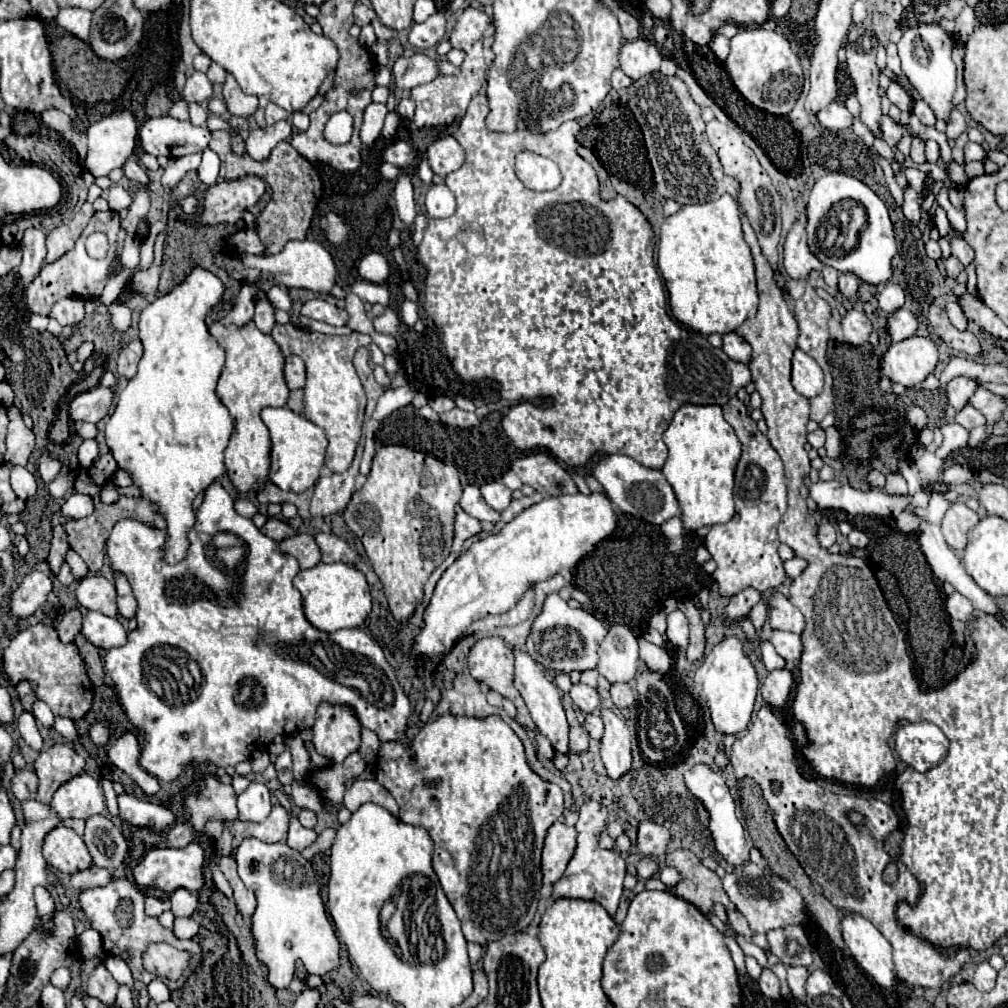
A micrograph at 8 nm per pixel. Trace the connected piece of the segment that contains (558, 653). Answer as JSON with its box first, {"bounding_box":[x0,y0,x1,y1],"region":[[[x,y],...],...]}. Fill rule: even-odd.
{"bounding_box":[526,594,608,672],"region":[[[550,594],[544,602],[542,614],[534,620],[532,632],[526,642],[528,654],[546,668],[572,672],[572,670],[588,670],[598,664],[598,646],[602,638],[608,634],[608,628],[590,612],[576,608],[572,610],[558,594]]]}

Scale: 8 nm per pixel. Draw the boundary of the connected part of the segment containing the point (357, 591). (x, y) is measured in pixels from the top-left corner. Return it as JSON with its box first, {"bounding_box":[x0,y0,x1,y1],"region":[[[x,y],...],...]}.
{"bounding_box":[294,562,372,632],"region":[[[320,562],[314,568],[300,570],[298,576],[294,578],[294,588],[302,594],[302,606],[304,606],[306,620],[322,632],[336,632],[342,628],[358,628],[364,624],[364,620],[372,608],[370,586],[368,586],[364,574],[350,564]]]}

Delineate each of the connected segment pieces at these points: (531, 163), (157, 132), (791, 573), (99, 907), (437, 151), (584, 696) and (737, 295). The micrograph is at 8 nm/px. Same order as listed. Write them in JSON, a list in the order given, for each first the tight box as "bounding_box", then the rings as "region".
[{"bounding_box":[516,150,562,190],"region":[[[528,150],[516,156],[516,176],[530,190],[554,190],[562,182],[562,174],[552,160]]]},{"bounding_box":[138,116,210,158],"region":[[[158,116],[148,118],[140,126],[138,138],[144,152],[178,158],[192,152],[202,152],[210,142],[210,130],[176,120],[172,116]]]},{"bounding_box":[784,558,806,578],"region":[[[792,558],[792,560],[786,560],[784,562],[784,572],[788,578],[796,578],[800,576],[800,572],[806,568],[806,562],[800,560],[800,558]]]},{"bounding_box":[80,876,202,990],"region":[[[112,876],[110,882],[106,886],[100,888],[88,888],[80,892],[80,906],[86,914],[86,918],[90,920],[92,928],[96,928],[102,934],[102,946],[108,954],[120,956],[122,960],[126,960],[126,964],[132,970],[132,976],[144,984],[148,984],[154,976],[142,966],[142,954],[146,952],[146,946],[150,944],[165,942],[176,947],[178,950],[185,950],[192,954],[190,963],[184,974],[177,980],[167,980],[167,987],[169,990],[177,990],[182,988],[184,982],[199,969],[200,960],[202,960],[202,950],[200,945],[195,940],[181,940],[178,939],[172,929],[168,929],[160,925],[156,918],[146,916],[144,912],[144,892],[140,886],[136,886],[134,880],[122,876],[116,878]]]},{"bounding_box":[426,136,466,178],"region":[[[444,136],[428,148],[426,156],[428,156],[428,164],[430,164],[432,172],[446,178],[446,174],[450,174],[462,166],[466,154],[454,136]]]},{"bounding_box":[570,682,600,714],"region":[[[582,682],[578,684],[572,684],[570,688],[570,698],[574,702],[576,708],[580,708],[584,714],[592,714],[600,708],[600,696],[596,692],[596,688],[590,688]]]},{"bounding_box":[656,194,758,336],"region":[[[724,194],[714,202],[684,206],[676,214],[668,216],[660,228],[656,264],[668,290],[668,304],[670,304],[672,316],[680,324],[704,336],[714,332],[718,334],[734,332],[746,318],[752,318],[754,310],[758,308],[754,262],[752,262],[750,248],[742,238],[740,210],[730,194]]]}]

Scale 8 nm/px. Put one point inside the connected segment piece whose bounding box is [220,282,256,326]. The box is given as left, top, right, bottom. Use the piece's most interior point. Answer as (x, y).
(243, 310)

